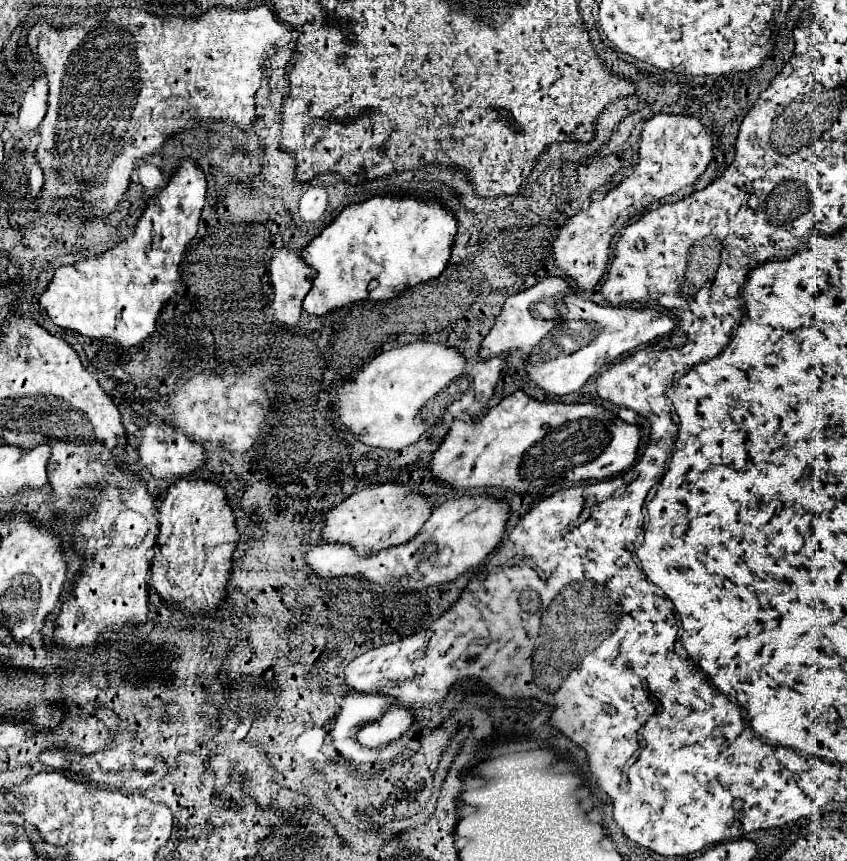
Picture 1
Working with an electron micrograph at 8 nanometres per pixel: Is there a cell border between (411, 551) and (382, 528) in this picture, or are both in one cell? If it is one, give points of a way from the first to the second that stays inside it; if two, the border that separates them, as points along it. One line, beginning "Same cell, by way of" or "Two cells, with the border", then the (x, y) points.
Two cells, with the border (322, 541), (352, 546), (361, 557), (366, 557), (368, 554), (378, 553), (387, 547), (403, 545), (403, 543), (410, 541), (419, 533), (434, 509)

